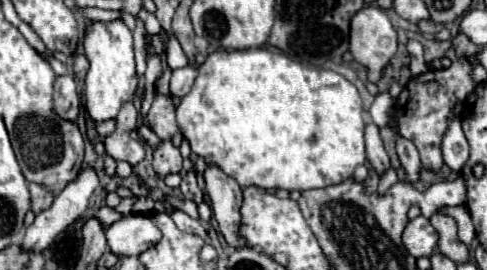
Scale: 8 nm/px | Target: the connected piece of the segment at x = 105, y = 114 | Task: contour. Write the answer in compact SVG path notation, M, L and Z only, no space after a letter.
M123 20L111 22L91 22L85 28L83 40L85 56L91 64L87 78L85 78L85 108L95 122L103 122L115 118L121 104L125 100L133 100L137 90L135 78L135 58L133 58L133 34L125 26Z

